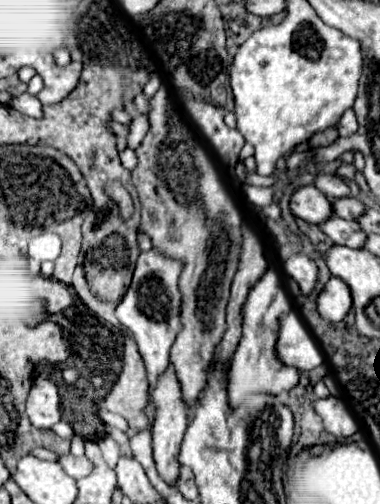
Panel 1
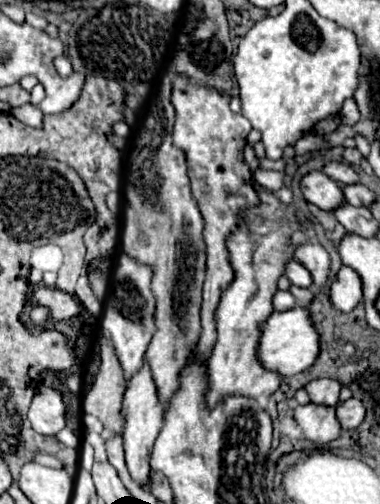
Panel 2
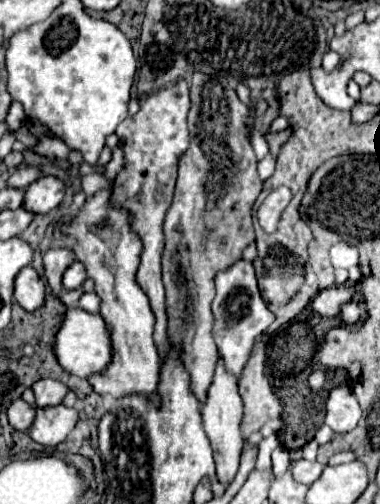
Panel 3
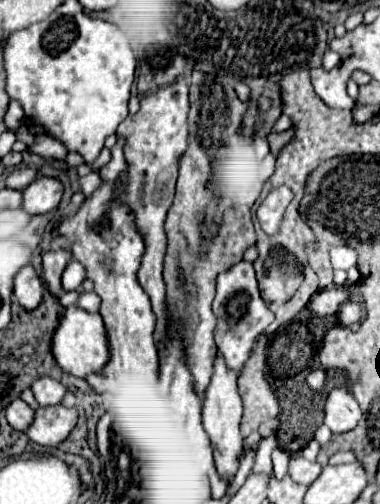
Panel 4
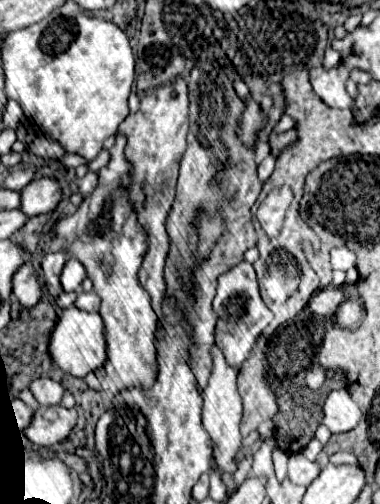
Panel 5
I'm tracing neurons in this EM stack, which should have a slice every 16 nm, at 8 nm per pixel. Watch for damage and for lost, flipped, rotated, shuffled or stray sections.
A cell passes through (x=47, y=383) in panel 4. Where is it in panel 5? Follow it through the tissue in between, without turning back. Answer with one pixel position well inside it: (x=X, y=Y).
(x=47, y=392)

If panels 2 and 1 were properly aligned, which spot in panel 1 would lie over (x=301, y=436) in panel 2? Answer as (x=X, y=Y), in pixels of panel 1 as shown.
(x=324, y=430)

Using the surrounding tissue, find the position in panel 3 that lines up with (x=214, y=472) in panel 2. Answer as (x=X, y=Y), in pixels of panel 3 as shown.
(x=155, y=475)

